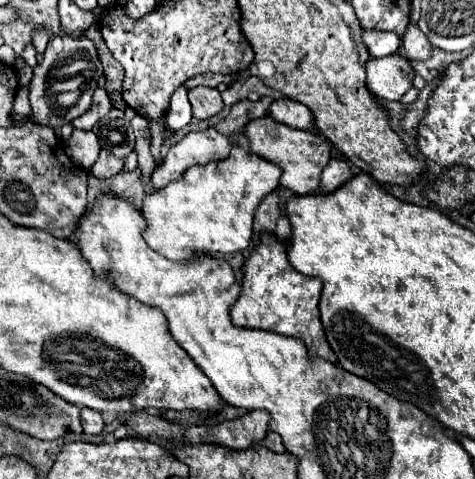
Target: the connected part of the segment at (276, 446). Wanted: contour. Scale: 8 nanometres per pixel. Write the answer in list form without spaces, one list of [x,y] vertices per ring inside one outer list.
[[[268,431],[266,437],[264,437],[264,447],[268,447],[270,451],[276,451],[276,453],[284,453],[284,443],[282,443],[282,437],[274,431]]]

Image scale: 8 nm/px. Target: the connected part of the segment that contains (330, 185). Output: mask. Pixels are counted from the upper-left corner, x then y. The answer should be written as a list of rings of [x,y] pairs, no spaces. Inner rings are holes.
[[[332,159],[324,173],[322,173],[322,181],[320,181],[320,191],[322,193],[330,193],[334,189],[338,189],[340,185],[344,185],[350,177],[352,177],[352,169],[344,159]]]

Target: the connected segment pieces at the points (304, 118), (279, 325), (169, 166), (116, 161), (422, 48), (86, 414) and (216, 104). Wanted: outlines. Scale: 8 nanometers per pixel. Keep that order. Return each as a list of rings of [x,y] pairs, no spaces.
[[[280,97],[270,105],[270,113],[272,119],[282,121],[288,127],[294,129],[310,129],[312,125],[312,113],[308,107],[304,107],[302,103],[288,99],[288,97]]]
[[[262,233],[260,241],[262,243],[250,253],[244,265],[242,295],[232,307],[232,323],[244,329],[262,329],[278,335],[298,337],[308,347],[310,357],[322,357],[330,363],[336,363],[336,355],[324,337],[324,329],[318,313],[322,281],[298,273],[288,263],[284,241],[276,241],[274,235],[270,233]]]
[[[214,127],[198,133],[188,133],[180,143],[168,149],[160,165],[156,165],[150,181],[154,189],[164,187],[168,181],[178,179],[192,165],[206,165],[228,157],[230,141],[226,135],[218,133]]]
[[[102,149],[100,151],[100,157],[98,157],[98,161],[94,163],[94,167],[90,169],[96,177],[112,177],[112,175],[116,175],[118,171],[122,171],[124,169],[124,161],[126,159],[120,159],[120,157],[116,157],[116,155],[112,155],[112,153],[108,153],[108,149]]]
[[[410,23],[404,33],[402,55],[410,61],[426,61],[432,55],[432,43],[428,41],[428,37],[424,37],[416,23]]]
[[[82,407],[80,409],[82,413],[82,427],[84,427],[84,433],[88,435],[98,435],[102,429],[104,429],[104,419],[98,411],[94,409],[88,409],[88,407]]]
[[[194,87],[188,93],[190,105],[192,105],[192,117],[194,119],[208,119],[222,111],[224,103],[218,93],[218,89],[212,87]]]

